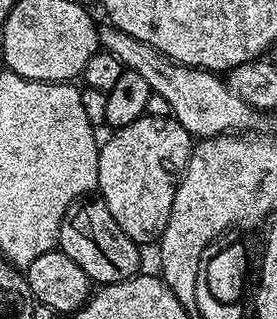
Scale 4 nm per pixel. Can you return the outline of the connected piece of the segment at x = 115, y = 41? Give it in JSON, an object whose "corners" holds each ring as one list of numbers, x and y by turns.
{"corners":[[103,23,98,28,100,46,106,52,117,55,117,59,124,67,135,69,137,75,141,75,141,79,145,79,145,83,149,83,152,93,163,96,169,102,171,116,177,123,181,123,181,127,185,127,185,131,191,133,192,138,221,137,224,134,235,135,240,131,250,130,247,128,254,123,255,117,257,117,256,110,252,109,249,103,245,103,245,99,233,95,233,91,229,91,226,80,222,76,206,69,194,69,192,65,176,65,163,53,158,53,153,47,149,47,149,43,141,43,137,39,133,39,133,35,125,35,125,31,121,31,116,25]]}

